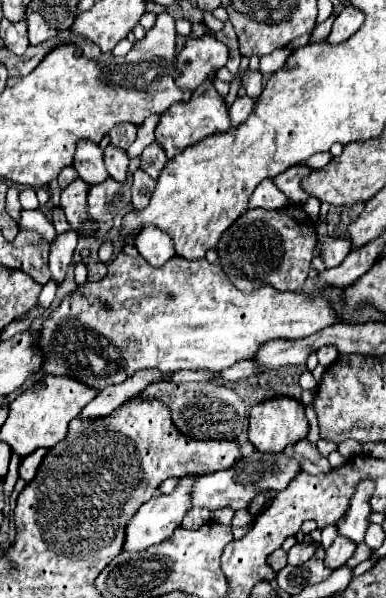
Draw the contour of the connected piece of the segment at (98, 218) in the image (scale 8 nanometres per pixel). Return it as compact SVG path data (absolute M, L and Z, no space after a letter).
M140 158L129 160L127 180L117 182L113 178L107 178L101 184L91 186L87 202L89 202L89 214L95 222L107 222L113 220L131 204L131 186L133 186L133 172L139 170Z

